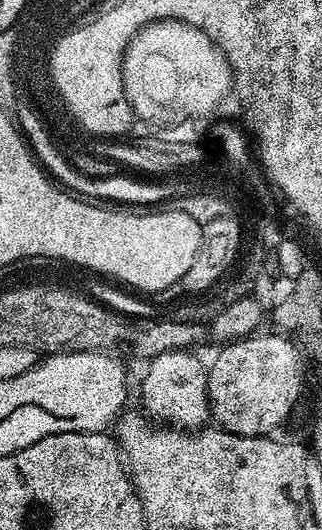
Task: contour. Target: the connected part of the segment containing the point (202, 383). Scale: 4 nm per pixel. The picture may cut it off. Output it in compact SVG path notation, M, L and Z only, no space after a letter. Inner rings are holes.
M192 350L162 352L162 356L151 359L147 366L144 383L140 386L139 405L149 419L189 432L203 427L209 421L208 372L205 363L200 363L196 352Z

